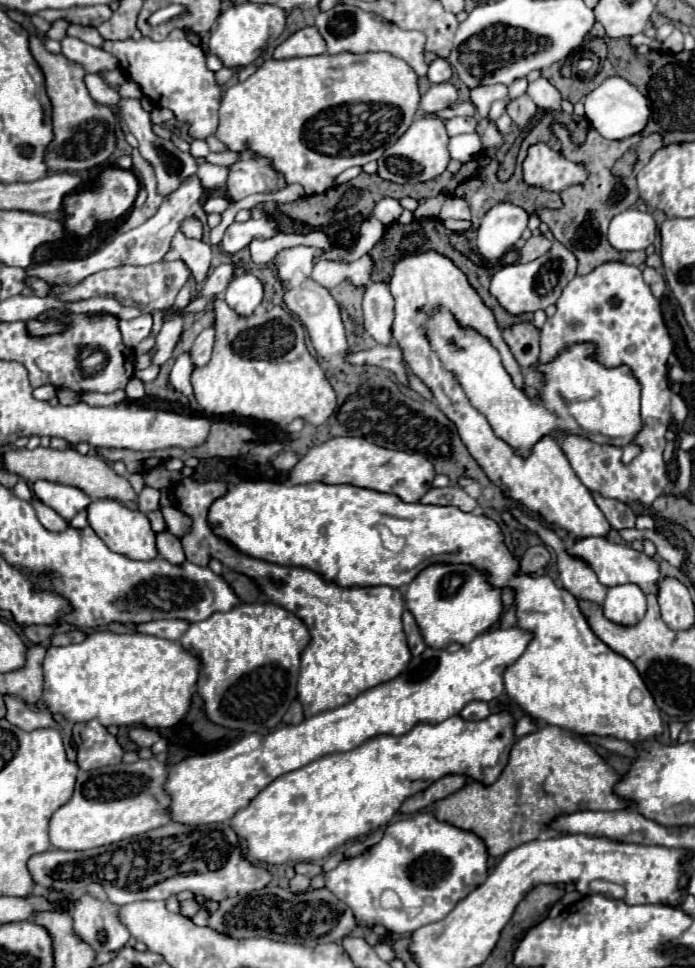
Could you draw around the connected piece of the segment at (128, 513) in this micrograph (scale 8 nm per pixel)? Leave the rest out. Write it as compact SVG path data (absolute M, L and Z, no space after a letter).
M106 498L106 500L94 500L88 506L88 522L112 552L122 554L130 560L158 558L156 532L150 528L150 522L146 518L146 514L142 514L138 510L128 510L124 504Z

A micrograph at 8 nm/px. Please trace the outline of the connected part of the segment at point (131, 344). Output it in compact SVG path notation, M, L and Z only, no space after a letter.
M140 314L134 320L120 320L120 332L128 348L136 348L142 340L150 336L152 314Z

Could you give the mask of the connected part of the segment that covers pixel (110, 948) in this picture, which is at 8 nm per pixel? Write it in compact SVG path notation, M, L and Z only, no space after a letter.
M82 894L72 912L74 934L94 952L118 952L130 940L130 932L118 920L118 906Z

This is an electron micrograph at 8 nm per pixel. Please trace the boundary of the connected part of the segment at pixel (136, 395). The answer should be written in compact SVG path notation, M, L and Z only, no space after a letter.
M132 378L126 386L126 396L130 400L140 400L140 398L144 398L144 394L146 394L144 392L144 382L140 378Z

